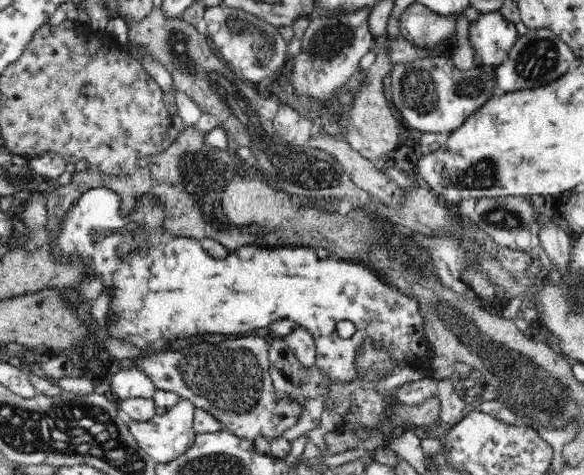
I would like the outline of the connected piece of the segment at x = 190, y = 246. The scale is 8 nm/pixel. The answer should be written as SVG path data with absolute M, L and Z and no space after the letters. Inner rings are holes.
M92 187L84 191L60 219L60 231L52 247L52 256L56 260L78 260L85 277L102 277L104 293L109 293L111 297L104 324L106 334L110 337L130 343L147 354L154 349L167 349L176 339L188 339L204 333L237 334L240 337L248 331L269 328L280 319L292 319L297 326L312 334L316 343L315 365L332 381L350 381L356 377L354 366L357 350L368 337L382 342L390 356L400 364L397 370L414 365L425 369L426 377L430 378L433 351L424 333L424 319L418 303L404 297L396 287L382 283L380 277L364 265L336 261L332 257L320 261L312 249L294 246L286 249L262 245L240 246L238 253L229 253L226 259L214 259L204 251L199 240L172 235L165 228L162 218L169 215L151 193L142 193L130 214L123 214L121 207L121 197L112 189ZM340 321L350 321L356 327L349 338L338 336L336 326Z

